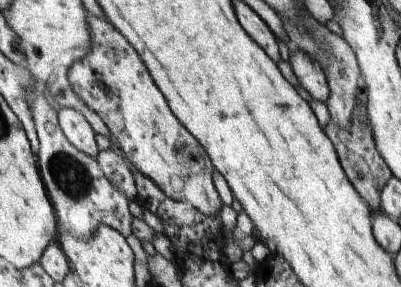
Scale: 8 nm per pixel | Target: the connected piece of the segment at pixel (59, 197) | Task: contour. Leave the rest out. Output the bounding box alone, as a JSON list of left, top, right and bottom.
[25,85,132,240]

